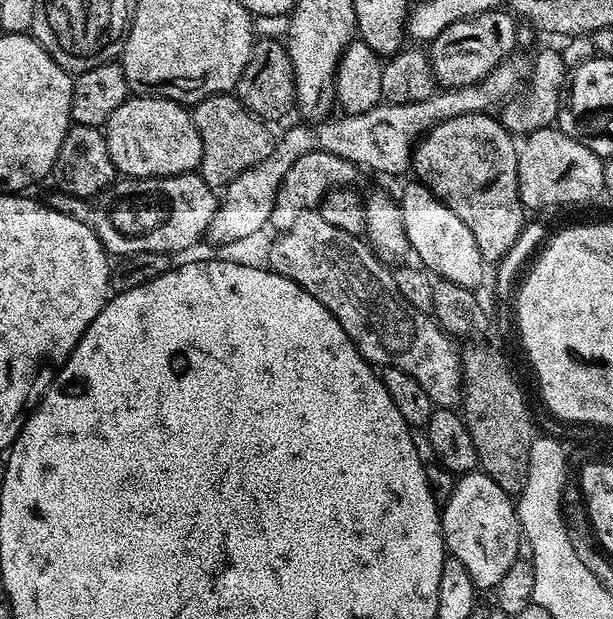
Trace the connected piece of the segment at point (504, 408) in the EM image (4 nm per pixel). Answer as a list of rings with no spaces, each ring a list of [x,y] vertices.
[[[476,344],[462,352],[462,415],[464,424],[474,438],[474,450],[478,454],[479,467],[509,494],[519,494],[528,481],[530,470],[530,446],[534,439],[532,432],[532,412],[528,409],[528,400],[520,389],[514,373],[508,369],[504,356],[496,348],[487,348]]]

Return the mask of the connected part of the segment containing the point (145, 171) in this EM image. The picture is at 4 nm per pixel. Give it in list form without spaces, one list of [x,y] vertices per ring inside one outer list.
[[[133,95],[124,100],[114,114],[110,114],[102,131],[110,158],[121,177],[154,180],[157,176],[192,174],[200,167],[202,138],[191,111],[175,100]]]

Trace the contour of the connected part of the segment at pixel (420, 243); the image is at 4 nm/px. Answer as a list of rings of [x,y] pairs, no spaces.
[[[411,183],[398,196],[409,249],[433,277],[458,282],[458,286],[473,290],[479,289],[484,280],[486,261],[478,250],[478,242],[474,242],[474,234],[470,234],[466,222],[462,222],[462,218],[458,218],[458,214],[445,206],[425,184]]]

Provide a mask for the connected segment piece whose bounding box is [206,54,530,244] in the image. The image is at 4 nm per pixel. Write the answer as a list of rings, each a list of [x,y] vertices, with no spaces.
[[[513,54],[507,56],[494,70],[486,76],[486,78],[462,88],[450,88],[447,90],[437,91],[428,100],[422,102],[410,102],[409,104],[389,104],[381,102],[375,104],[370,110],[366,110],[366,114],[354,114],[346,116],[337,115],[337,120],[333,118],[325,118],[319,122],[299,122],[293,128],[288,128],[284,132],[284,137],[277,139],[272,145],[272,152],[265,160],[260,162],[258,166],[254,166],[250,170],[246,170],[234,180],[230,182],[227,188],[223,189],[222,195],[219,197],[216,205],[216,213],[210,222],[206,233],[207,243],[212,244],[236,244],[239,240],[248,240],[251,236],[256,236],[265,227],[269,227],[272,211],[274,210],[274,202],[278,190],[282,186],[282,182],[286,178],[286,170],[290,170],[290,166],[294,166],[294,162],[298,162],[298,158],[302,158],[302,154],[310,154],[311,152],[329,152],[343,160],[349,160],[352,164],[359,166],[361,169],[369,168],[372,172],[381,172],[384,176],[400,176],[406,173],[412,167],[412,154],[418,141],[425,134],[432,131],[437,124],[446,122],[450,118],[458,118],[462,114],[474,114],[475,112],[488,112],[492,110],[499,100],[504,100],[516,87],[523,85],[530,75],[529,57]]]

